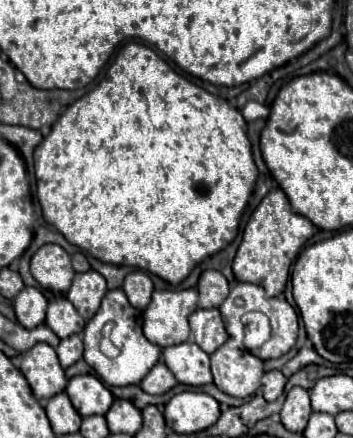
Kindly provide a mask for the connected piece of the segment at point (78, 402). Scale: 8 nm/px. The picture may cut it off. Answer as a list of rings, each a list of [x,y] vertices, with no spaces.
[[[75,375],[65,393],[81,417],[105,415],[113,403],[111,391],[95,375]]]

